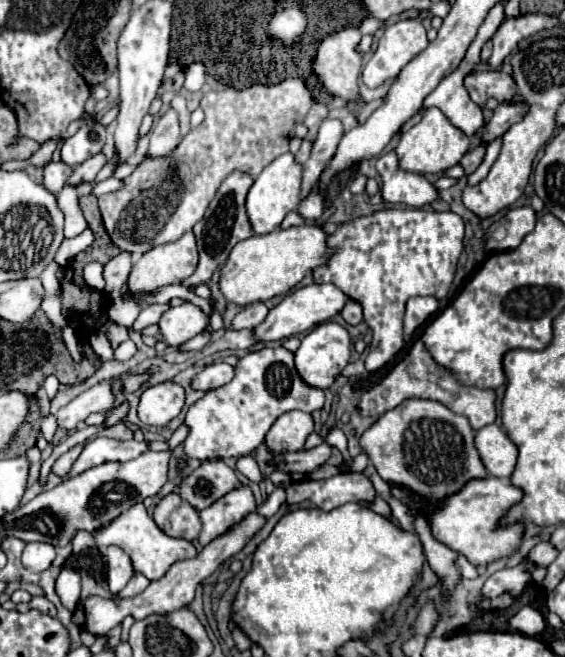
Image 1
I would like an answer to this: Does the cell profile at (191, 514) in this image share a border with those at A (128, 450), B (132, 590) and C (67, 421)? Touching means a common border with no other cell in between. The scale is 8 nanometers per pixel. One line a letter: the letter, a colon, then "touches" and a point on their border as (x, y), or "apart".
A: apart
B: apart
C: apart

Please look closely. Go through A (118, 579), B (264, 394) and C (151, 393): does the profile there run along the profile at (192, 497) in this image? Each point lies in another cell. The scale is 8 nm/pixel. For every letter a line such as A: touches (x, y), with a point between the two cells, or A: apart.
A: apart
B: touches (214, 458)
C: apart

